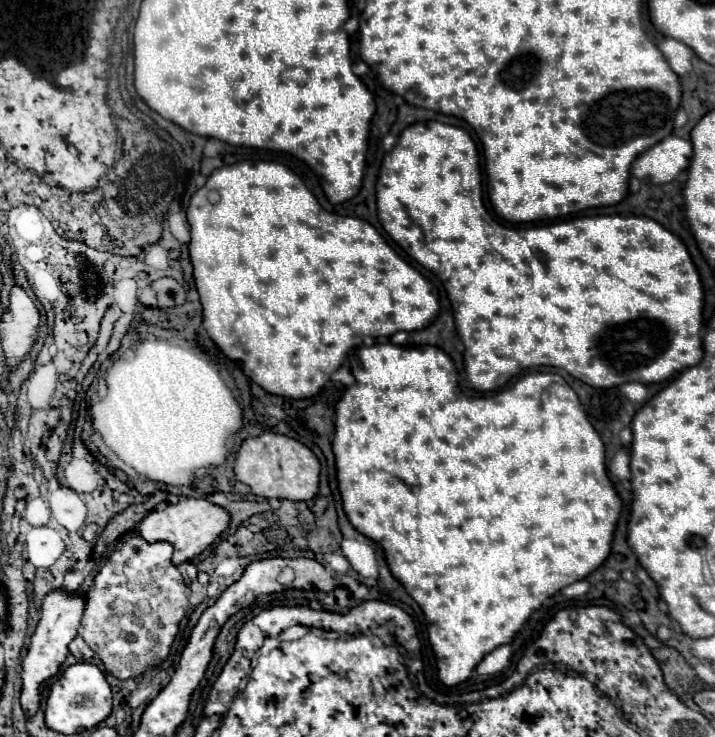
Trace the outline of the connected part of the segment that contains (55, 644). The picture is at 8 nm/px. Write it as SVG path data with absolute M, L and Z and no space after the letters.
M56 589L56 591L52 591L52 593L46 595L46 599L42 603L42 611L40 611L42 617L38 621L36 633L30 639L28 653L26 653L24 661L22 661L22 693L20 693L20 705L22 705L22 711L26 713L28 719L32 719L34 713L40 709L44 683L50 677L58 675L60 665L64 663L64 659L68 655L68 643L78 633L82 611L84 611L84 601L82 601L82 597L78 597L74 593L66 593L62 589Z

